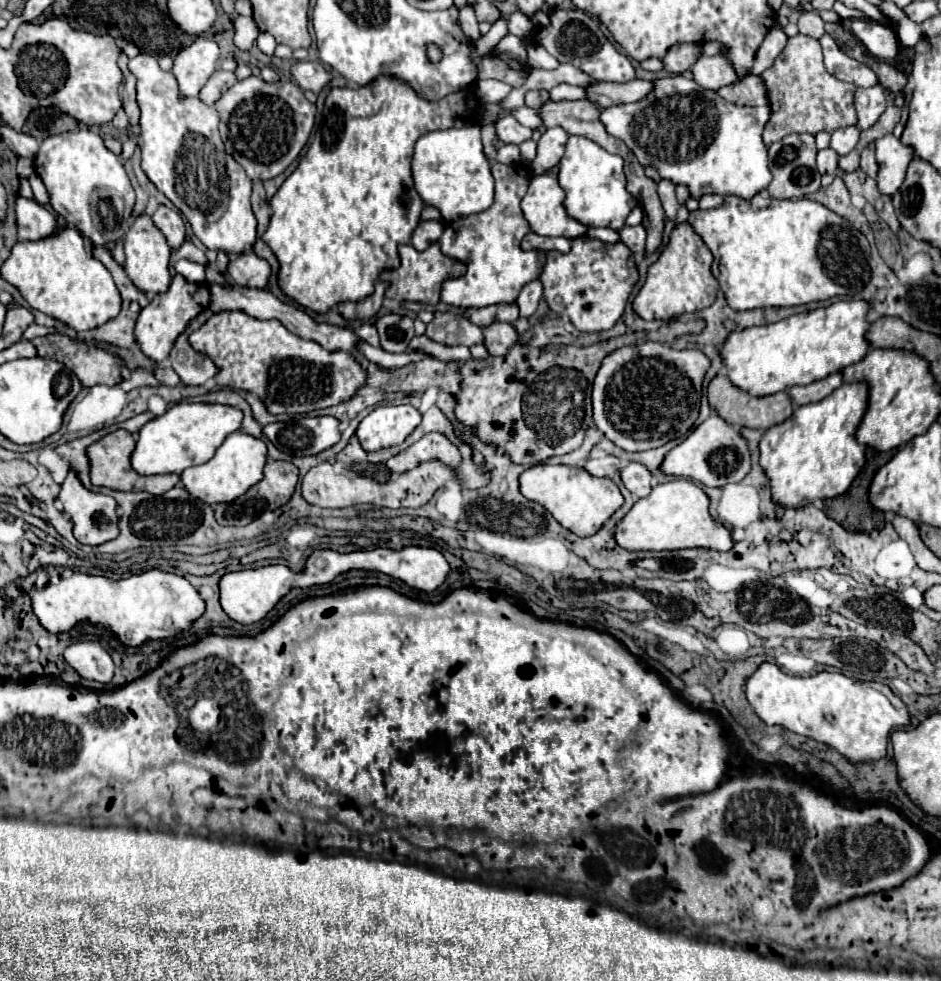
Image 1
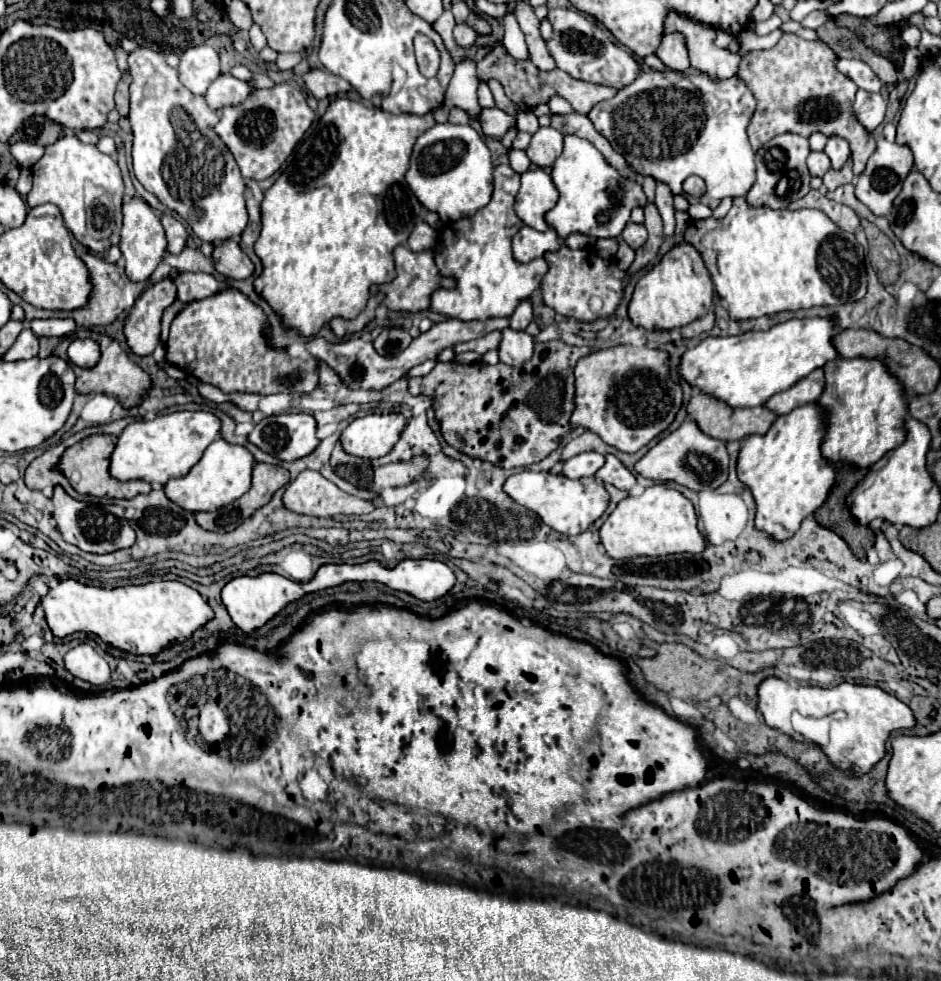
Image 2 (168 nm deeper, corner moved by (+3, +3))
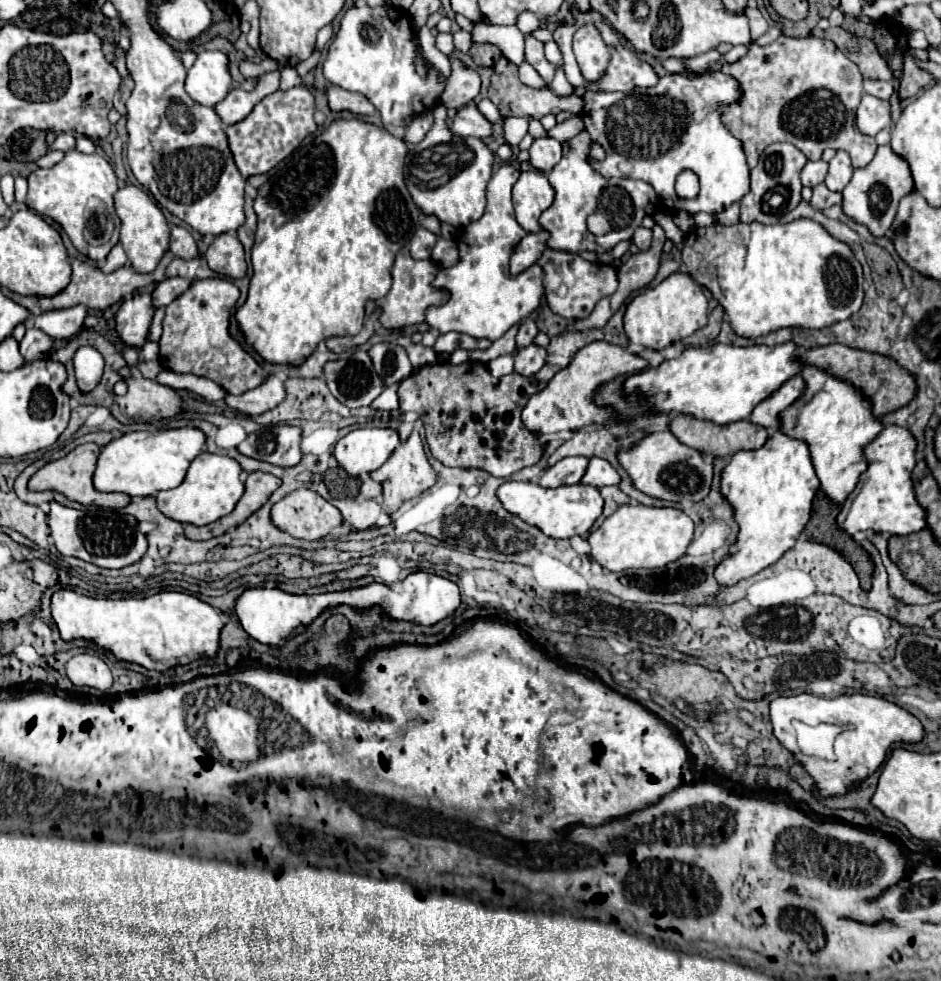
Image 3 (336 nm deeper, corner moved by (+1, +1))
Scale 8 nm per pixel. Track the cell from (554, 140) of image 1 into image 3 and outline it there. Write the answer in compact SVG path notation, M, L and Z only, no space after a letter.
M536 138L534 144L530 146L530 164L548 174L562 158L562 144L554 138Z

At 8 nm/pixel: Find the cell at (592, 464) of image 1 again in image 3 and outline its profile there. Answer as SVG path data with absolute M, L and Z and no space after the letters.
M574 456L564 458L546 470L540 484L546 488L578 484L582 480L582 474L586 474L586 466L588 466L588 458L574 458Z

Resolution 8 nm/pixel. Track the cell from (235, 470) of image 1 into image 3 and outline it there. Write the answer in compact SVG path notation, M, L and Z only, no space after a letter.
M202 452L194 458L190 464L184 482L178 488L172 490L162 490L156 494L158 508L168 516L174 518L182 524L196 524L196 526L206 526L216 522L218 518L230 514L244 494L244 482L240 480L242 466L230 458L230 456L220 456L220 454L210 454Z

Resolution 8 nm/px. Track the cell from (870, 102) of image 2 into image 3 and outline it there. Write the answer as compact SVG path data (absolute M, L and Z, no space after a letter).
M864 94L856 112L856 124L860 132L876 136L882 128L890 126L890 104L886 100Z

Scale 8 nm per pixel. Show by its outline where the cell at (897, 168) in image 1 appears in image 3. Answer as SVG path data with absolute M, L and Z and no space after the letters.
M880 146L874 160L868 166L854 170L852 180L842 190L842 208L852 220L866 224L874 236L884 236L886 230L892 226L900 198L906 196L912 188L914 180L910 174L910 166L906 166L906 160L898 158L898 154L890 150L890 146Z

